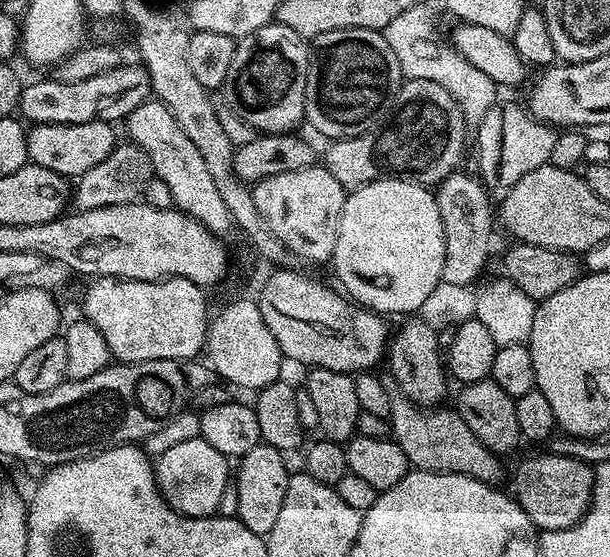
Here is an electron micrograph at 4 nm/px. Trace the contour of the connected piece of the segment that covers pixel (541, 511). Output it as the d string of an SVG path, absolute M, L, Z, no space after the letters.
M544 453L529 459L517 471L513 479L512 494L517 503L527 513L527 517L533 522L538 532L566 531L574 527L578 521L589 512L589 503L593 500L593 473L594 468L588 463L572 459L566 455Z

